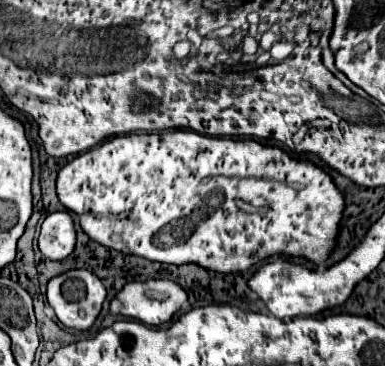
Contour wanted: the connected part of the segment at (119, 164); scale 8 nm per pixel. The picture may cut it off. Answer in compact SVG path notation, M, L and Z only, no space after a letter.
M185 129L119 135L119 137L113 137L113 139L105 141L103 145L97 145L97 147L89 149L83 155L77 155L73 161L69 161L59 171L57 195L59 195L61 203L67 209L71 209L71 211L75 211L79 215L81 229L93 241L97 241L97 243L101 243L105 247L129 253L129 255L145 257L145 259L151 259L151 261L161 261L161 263L175 263L175 265L199 263L205 269L215 269L215 271L221 271L221 273L247 271L251 265L263 261L265 257L269 257L273 253L293 253L293 255L307 257L313 263L327 261L327 257L329 257L329 253L331 253L331 249L335 245L341 213L343 213L343 207L345 207L343 195L335 187L333 179L323 169L319 169L317 165L313 165L309 161L297 161L297 159L289 157L285 151L281 151L279 147L267 147L267 145L261 145L259 141L253 141L253 139L245 139L245 141L217 139L217 137L207 137L207 135L185 131Z

